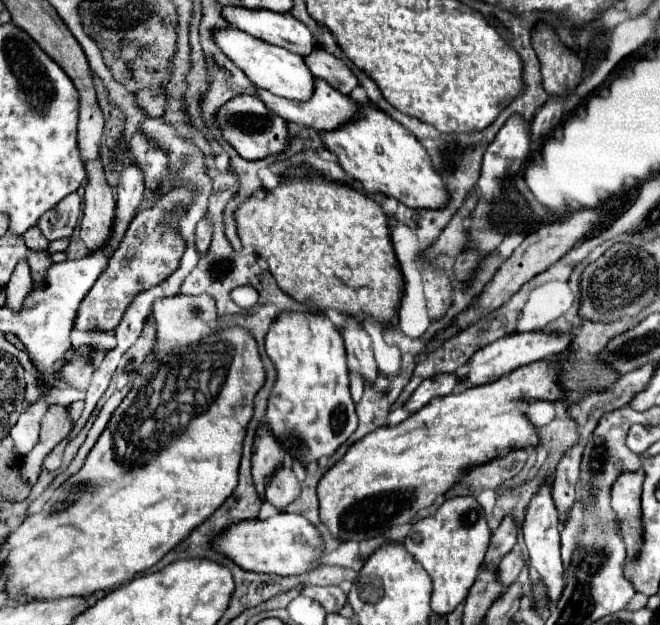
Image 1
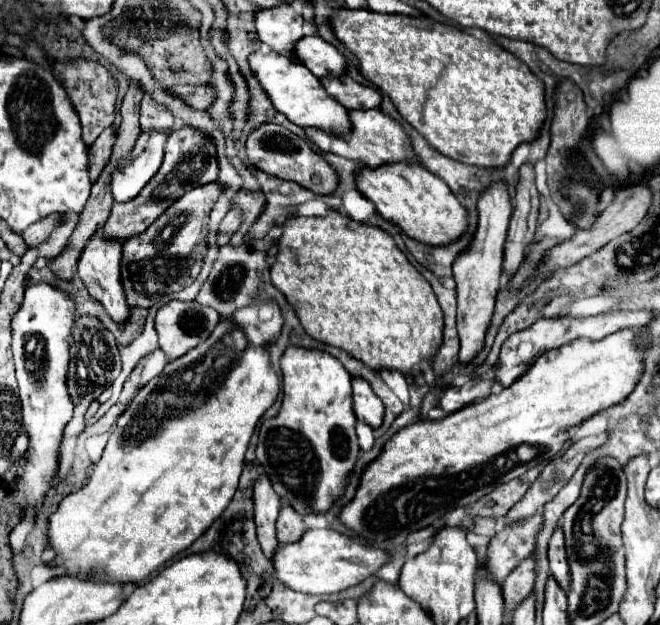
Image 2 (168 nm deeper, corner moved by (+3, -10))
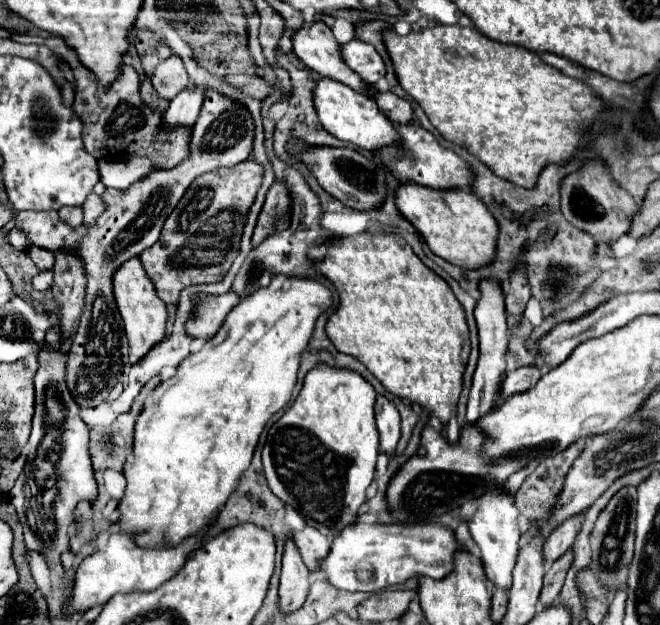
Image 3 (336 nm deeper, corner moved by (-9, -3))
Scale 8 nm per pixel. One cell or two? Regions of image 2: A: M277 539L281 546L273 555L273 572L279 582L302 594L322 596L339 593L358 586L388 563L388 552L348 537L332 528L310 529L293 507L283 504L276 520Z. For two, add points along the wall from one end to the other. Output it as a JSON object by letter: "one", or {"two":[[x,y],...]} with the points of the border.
{"A":{"two":[[308,530],[297,541],[281,544]]}}

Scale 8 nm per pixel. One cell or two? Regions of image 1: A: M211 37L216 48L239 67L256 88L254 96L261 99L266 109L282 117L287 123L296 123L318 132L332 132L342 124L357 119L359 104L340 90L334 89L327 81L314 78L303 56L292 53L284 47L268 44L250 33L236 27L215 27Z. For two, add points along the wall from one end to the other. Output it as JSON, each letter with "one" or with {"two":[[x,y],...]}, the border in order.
{"A":{"two":[[314,78],[313,92],[306,100],[287,99],[265,88],[256,88]]}}

